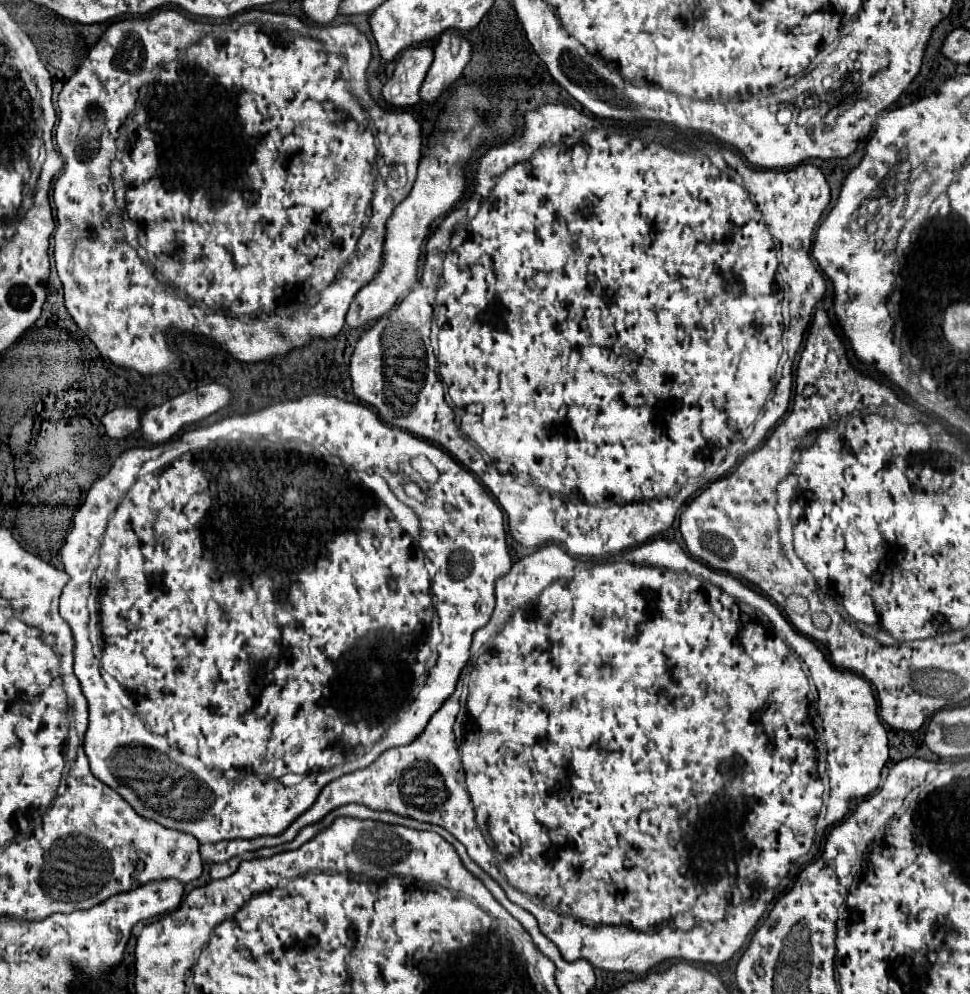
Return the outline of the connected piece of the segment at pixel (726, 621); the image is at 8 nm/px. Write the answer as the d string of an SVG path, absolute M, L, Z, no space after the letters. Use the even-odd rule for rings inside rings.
M666 540L646 542L628 552L622 552L620 556L596 560L594 564L590 564L590 560L576 560L558 544L546 544L538 552L520 558L512 566L510 574L502 576L496 582L496 610L488 626L480 628L474 634L472 656L468 666L462 670L460 678L462 682L466 682L466 698L462 698L460 694L462 708L460 708L458 696L452 694L444 702L444 706L440 706L440 710L430 718L428 726L424 728L424 734L420 734L414 742L406 746L386 750L366 770L344 774L338 780L332 780L330 784L326 784L322 788L322 794L318 794L318 802L314 802L314 806L306 810L306 814L302 814L302 818L298 818L298 822L294 822L294 826L290 826L290 830L286 830L278 838L262 836L252 840L216 842L214 846L200 846L200 854L204 862L226 862L246 850L286 844L294 840L294 836L304 826L322 820L330 810L342 804L356 802L372 810L390 810L400 816L408 816L420 822L430 822L430 824L438 824L446 828L456 840L460 840L466 846L468 856L502 886L506 896L514 904L528 910L538 920L540 932L558 946L566 962L584 958L594 968L600 968L606 972L632 972L636 976L646 974L650 968L666 960L682 960L682 962L694 962L694 964L722 964L730 960L744 946L748 934L754 930L760 916L768 908L770 894L766 894L766 890L774 890L774 892L778 890L778 886L784 882L794 862L800 856L808 854L810 844L814 840L814 826L818 820L818 810L822 808L824 782L822 782L822 776L818 774L818 734L816 734L816 728L812 726L812 718L808 710L810 706L808 694L818 694L818 712L822 716L824 740L828 748L830 798L828 798L826 816L824 816L826 826L832 826L844 820L844 816L850 810L852 798L864 800L876 792L880 784L880 772L886 760L889 759L888 732L878 718L876 698L872 694L870 684L864 678L852 674L850 670L836 668L818 650L818 646L810 638L800 634L782 616L778 606L774 606L764 594L744 586L738 578L730 574L708 568L700 560L686 554L676 542L666 542ZM454 726L476 726L466 736L460 748L462 760L458 758ZM726 800L736 800L736 806L742 808L744 812L742 834L738 834L738 814L734 814L734 806L730 806L730 802ZM700 816L702 816L702 826L698 826L698 838L702 838L702 851L693 858L688 845L684 844L684 834L690 830L690 824L696 822Z

